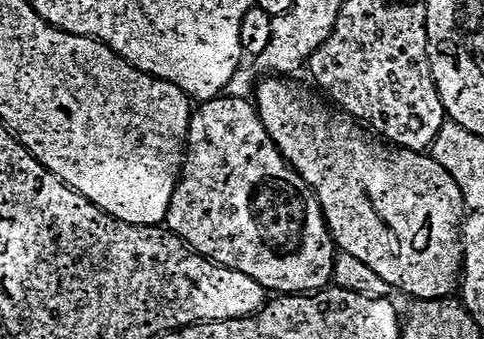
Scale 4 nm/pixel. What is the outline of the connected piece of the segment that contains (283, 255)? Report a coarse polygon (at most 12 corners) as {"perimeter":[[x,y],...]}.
{"perimeter":[[191,112],[165,227],[267,293],[332,282],[258,112]]}

